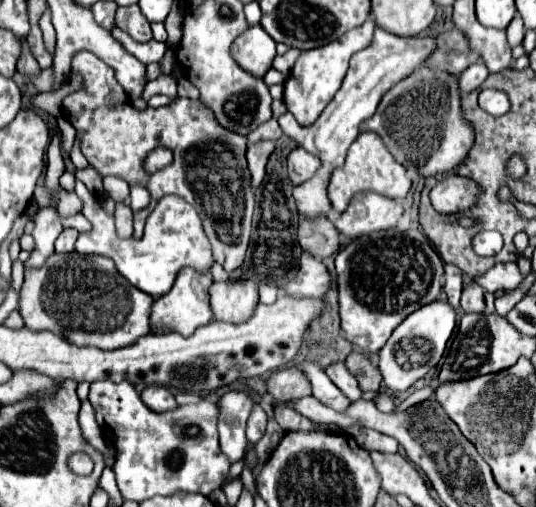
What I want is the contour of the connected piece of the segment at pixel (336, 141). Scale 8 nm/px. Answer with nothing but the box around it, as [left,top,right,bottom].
[278,26,435,218]

